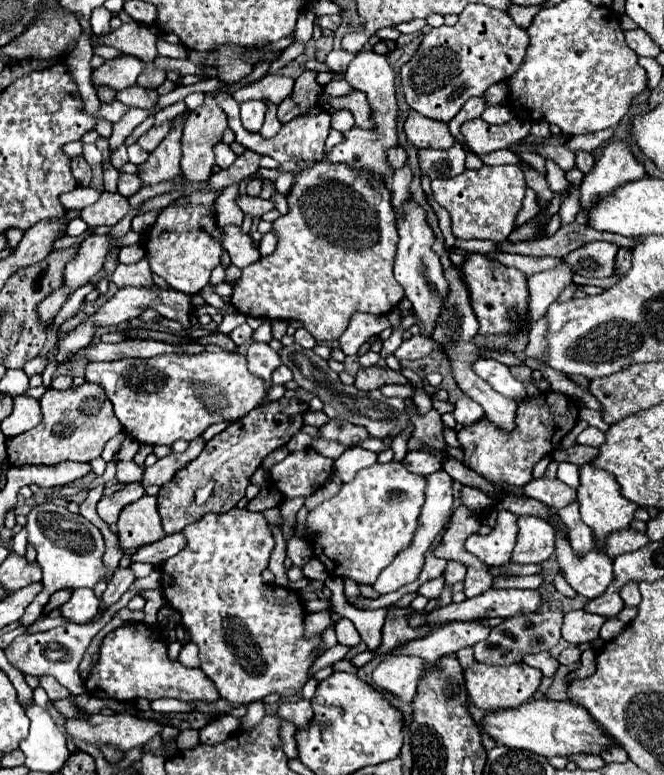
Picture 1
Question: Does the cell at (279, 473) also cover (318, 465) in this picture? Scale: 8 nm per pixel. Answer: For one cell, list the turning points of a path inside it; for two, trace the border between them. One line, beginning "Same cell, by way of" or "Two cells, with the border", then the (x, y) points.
Same cell, by way of (297, 460)

